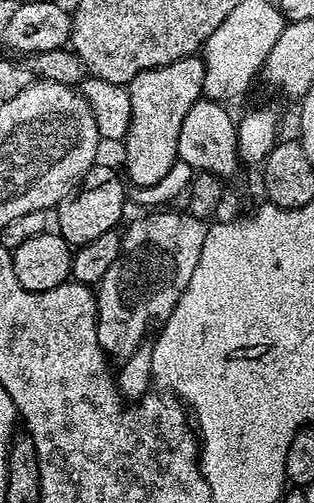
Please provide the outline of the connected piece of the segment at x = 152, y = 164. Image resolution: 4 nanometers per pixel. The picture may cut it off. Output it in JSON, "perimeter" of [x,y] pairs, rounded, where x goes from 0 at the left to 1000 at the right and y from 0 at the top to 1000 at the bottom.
{"perimeter":[[[618,107],[532,131],[455,139],[411,161],[404,173],[417,195],[417,250],[392,280],[392,342],[414,360],[427,358],[427,368],[506,362],[506,354],[525,352],[532,338],[545,338],[564,320],[570,258],[583,250],[583,235],[596,235],[596,219],[608,219],[608,211],[621,211],[621,203],[646,191],[650,131],[643,113]]]}

